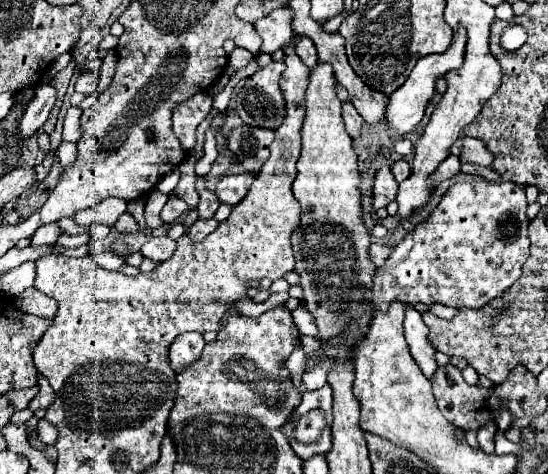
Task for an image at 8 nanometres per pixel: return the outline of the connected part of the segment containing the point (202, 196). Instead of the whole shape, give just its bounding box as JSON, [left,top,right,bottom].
[197,181,219,219]

